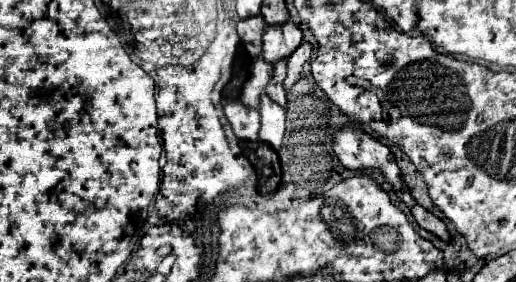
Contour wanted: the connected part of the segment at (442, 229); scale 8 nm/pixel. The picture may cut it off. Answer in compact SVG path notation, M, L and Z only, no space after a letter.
M400 197L400 201L410 207L410 211L412 211L412 215L414 215L416 223L418 223L422 229L426 229L426 231L438 235L438 237L444 239L444 241L450 241L450 233L448 233L446 225L444 225L436 215L432 215L428 209L420 207L412 197Z

